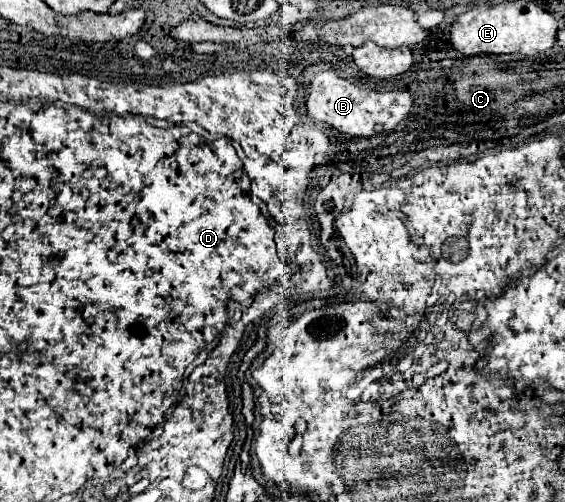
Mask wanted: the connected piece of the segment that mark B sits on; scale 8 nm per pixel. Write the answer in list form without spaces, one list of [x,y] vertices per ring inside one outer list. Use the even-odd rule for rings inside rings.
[[[325,70],[313,76],[311,92],[307,98],[307,114],[313,120],[325,122],[339,132],[361,136],[361,138],[369,138],[369,136],[377,136],[393,130],[411,112],[411,106],[413,106],[413,100],[409,92],[365,90],[353,82],[347,82],[345,78],[339,78],[331,70]]]

